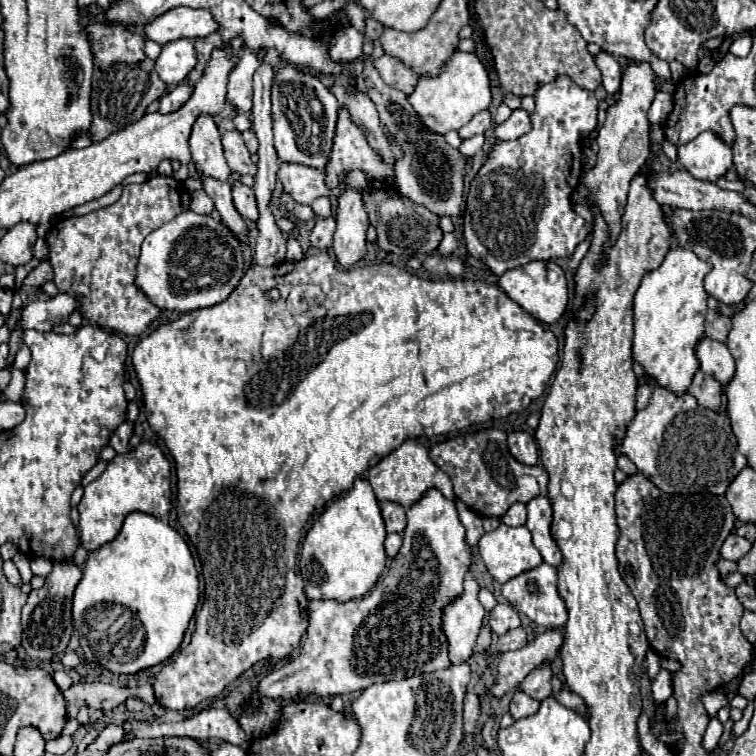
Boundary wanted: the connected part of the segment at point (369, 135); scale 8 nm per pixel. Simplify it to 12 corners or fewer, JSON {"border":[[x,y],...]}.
{"border":[[346,85],[330,91],[348,107],[368,143],[392,165],[400,149],[384,135],[376,107],[362,91],[352,95]]}

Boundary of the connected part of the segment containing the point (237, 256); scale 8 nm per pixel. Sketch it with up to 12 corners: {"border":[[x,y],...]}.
{"border":[[186,211],[144,239],[136,285],[160,309],[224,301],[242,247]]}

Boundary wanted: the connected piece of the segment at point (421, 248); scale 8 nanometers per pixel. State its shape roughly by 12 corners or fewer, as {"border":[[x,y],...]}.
{"border":[[362,189],[382,251],[430,255],[440,217],[400,195]]}

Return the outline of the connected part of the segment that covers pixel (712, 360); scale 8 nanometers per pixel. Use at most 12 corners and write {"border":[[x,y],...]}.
{"border":[[698,343],[700,369],[728,385],[736,367],[724,343]]}

